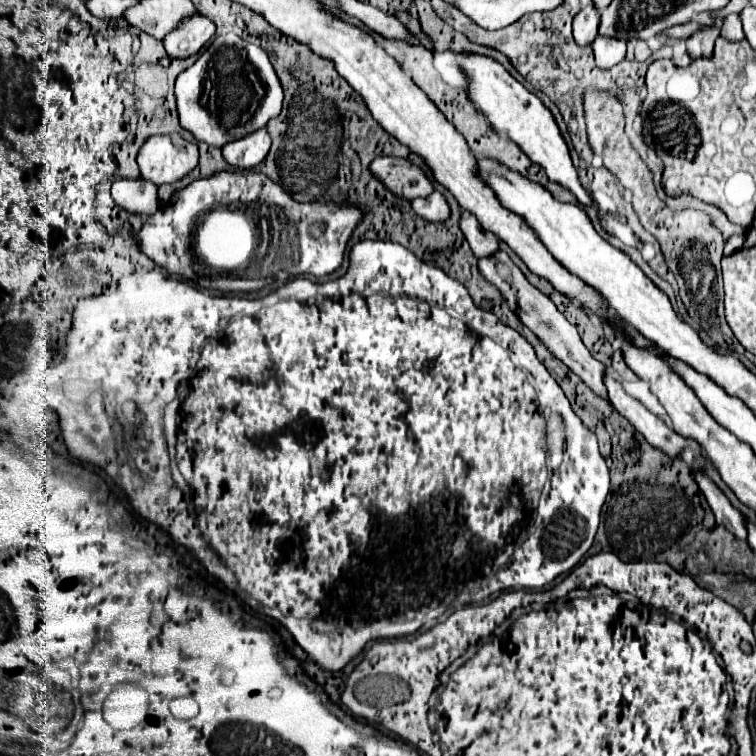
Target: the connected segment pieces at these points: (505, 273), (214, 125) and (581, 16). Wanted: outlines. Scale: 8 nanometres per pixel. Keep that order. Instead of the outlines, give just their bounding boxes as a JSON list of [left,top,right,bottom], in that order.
[[476,250,608,400],[174,34,284,148],[574,6,598,46]]

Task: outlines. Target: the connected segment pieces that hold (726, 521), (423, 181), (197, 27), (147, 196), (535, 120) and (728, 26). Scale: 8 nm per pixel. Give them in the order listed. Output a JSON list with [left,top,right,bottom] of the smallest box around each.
[[694,472,746,542],[370,156,434,200],[164,16,216,58],[112,178,158,218],[452,52,592,204],[720,14,744,42]]

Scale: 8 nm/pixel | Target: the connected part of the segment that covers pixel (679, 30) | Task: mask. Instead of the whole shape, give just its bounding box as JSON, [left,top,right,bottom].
[660,20,700,40]

